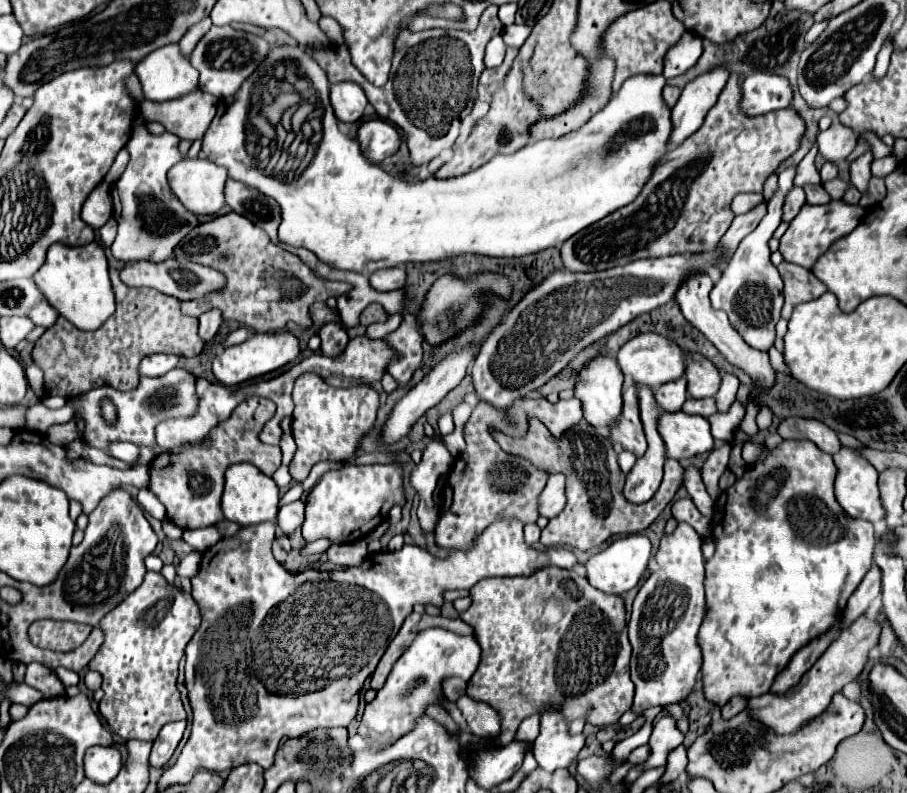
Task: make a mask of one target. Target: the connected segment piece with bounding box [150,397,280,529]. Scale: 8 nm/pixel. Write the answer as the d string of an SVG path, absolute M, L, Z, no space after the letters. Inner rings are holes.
M248 397L246 401L242 401L230 415L228 421L216 425L216 429L212 429L212 433L208 435L212 439L212 445L208 449L188 449L182 453L166 453L164 457L156 457L150 465L150 491L156 493L156 497L164 503L166 507L166 517L182 527L182 529L202 529L202 527L210 527L216 525L224 519L222 509L220 509L220 495L222 495L222 477L228 465L232 463L242 463L242 461L250 461L256 467L262 469L264 475L272 475L278 467L280 467L280 449L278 447L270 447L264 445L258 439L258 433L262 431L264 423L274 415L276 405L270 399L264 397Z

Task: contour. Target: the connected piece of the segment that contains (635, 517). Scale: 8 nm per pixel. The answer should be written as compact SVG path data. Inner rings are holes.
M528 419L528 431L524 437L510 439L508 435L500 433L498 429L492 429L492 437L500 443L500 447L506 453L520 453L522 457L528 457L540 469L548 469L548 473L564 473L566 475L566 497L568 503L564 511L550 519L550 523L544 527L540 543L544 547L552 545L570 545L582 551L594 549L608 541L614 535L626 535L626 533L640 533L644 531L660 513L662 509L674 499L676 491L682 487L684 479L684 467L678 461L666 461L664 465L664 479L658 487L656 495L642 505L628 503L622 497L622 471L616 463L616 451L612 449L610 441L606 437L600 437L592 425L582 421L580 425L572 427L568 433L564 433L562 439L548 437L546 439L546 427L538 419Z

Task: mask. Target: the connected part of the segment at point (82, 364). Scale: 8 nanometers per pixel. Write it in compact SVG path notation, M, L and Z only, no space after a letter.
M114 267L109 268L109 276L112 279L112 287L116 300L114 315L96 331L80 331L72 327L64 317L58 317L56 325L52 329L46 329L44 335L34 343L32 359L40 365L44 371L44 387L48 395L62 395L66 399L78 397L96 385L112 385L114 389L132 389L136 387L136 379L140 377L136 373L138 361L146 355L154 353L174 353L178 357L194 357L202 351L204 339L198 335L198 319L188 317L180 313L180 301L176 297L164 295L154 289L130 289L122 283L119 271Z

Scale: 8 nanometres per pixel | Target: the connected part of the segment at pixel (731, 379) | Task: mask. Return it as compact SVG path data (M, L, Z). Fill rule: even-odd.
M724 373L722 375L722 385L718 389L718 393L714 395L716 399L716 407L720 413L726 413L730 409L730 405L736 401L736 391L738 391L738 377L732 373Z

